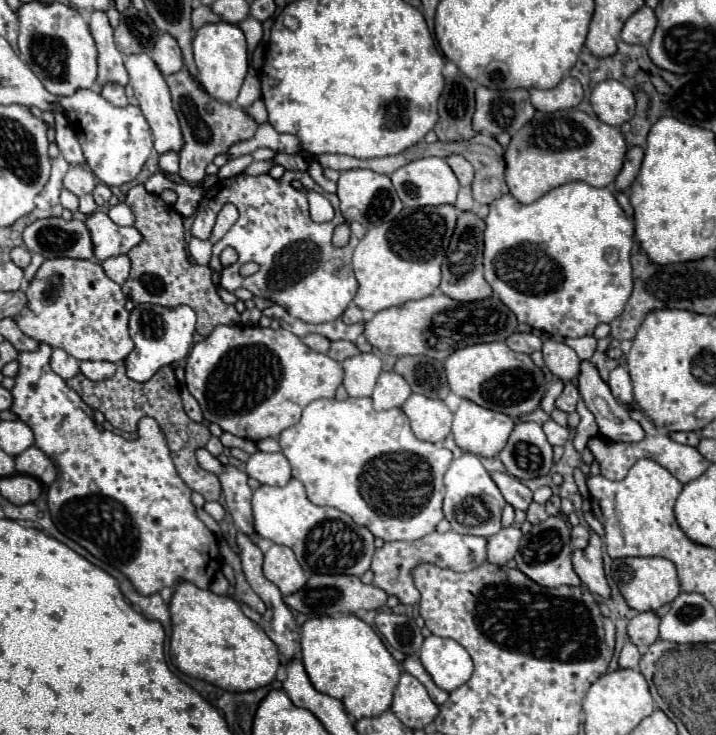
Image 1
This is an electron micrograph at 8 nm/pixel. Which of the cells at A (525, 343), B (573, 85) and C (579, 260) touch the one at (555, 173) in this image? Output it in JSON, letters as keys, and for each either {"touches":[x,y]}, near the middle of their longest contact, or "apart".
{"A":"apart","B":{"touches":[557,110]},"C":{"touches":[556,187]}}

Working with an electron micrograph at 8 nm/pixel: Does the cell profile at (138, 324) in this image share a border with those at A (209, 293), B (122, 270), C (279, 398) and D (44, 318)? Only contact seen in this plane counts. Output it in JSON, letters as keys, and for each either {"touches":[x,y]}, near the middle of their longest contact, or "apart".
{"A":{"touches":[173,307]},"B":"apart","C":{"touches":[188,353]},"D":{"touches":[129,336]}}

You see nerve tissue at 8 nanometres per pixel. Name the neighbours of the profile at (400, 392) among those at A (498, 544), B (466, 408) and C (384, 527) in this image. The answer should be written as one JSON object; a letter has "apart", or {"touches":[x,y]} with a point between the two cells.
{"A":"apart","B":"apart","C":{"touches":[382,410]}}

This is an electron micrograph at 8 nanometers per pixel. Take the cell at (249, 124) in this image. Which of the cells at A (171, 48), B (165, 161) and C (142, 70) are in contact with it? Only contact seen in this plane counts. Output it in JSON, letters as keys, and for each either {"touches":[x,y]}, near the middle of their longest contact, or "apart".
{"A":{"touches":[174,72]},"B":{"touches":[179,162]},"C":{"touches":[176,113]}}

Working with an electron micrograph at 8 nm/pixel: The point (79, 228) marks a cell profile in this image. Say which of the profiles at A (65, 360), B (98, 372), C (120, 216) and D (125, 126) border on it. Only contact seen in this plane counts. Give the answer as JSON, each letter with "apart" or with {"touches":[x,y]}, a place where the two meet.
{"A":"apart","B":"apart","C":"apart","D":"apart"}

